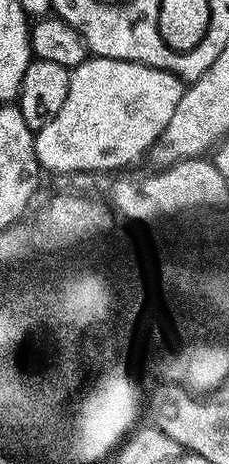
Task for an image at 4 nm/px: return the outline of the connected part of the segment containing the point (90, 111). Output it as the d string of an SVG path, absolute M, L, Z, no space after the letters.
M93 56L72 69L69 73L67 99L63 102L59 114L47 122L47 126L36 129L33 141L35 154L42 169L49 172L100 172L113 174L118 170L128 169L141 155L152 149L154 142L167 130L167 122L171 122L171 114L175 114L175 106L179 106L179 98L185 92L186 85L180 76L173 72L164 72L139 62L116 60Z

